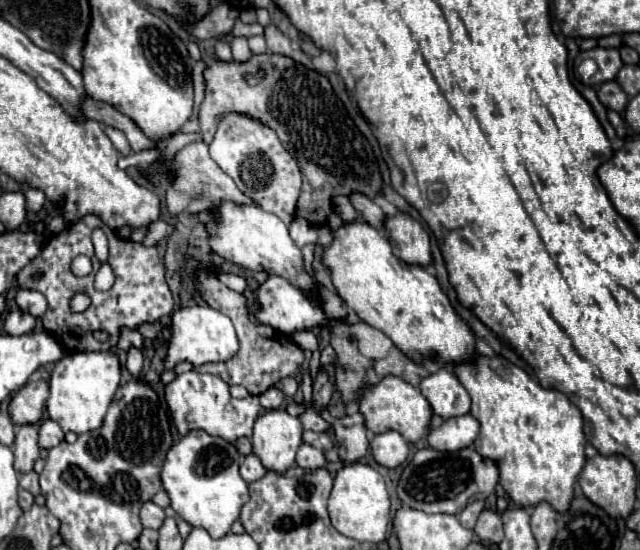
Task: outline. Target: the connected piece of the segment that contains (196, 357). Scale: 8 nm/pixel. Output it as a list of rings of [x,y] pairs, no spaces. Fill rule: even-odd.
[[[208,305],[182,307],[172,313],[172,339],[168,345],[168,357],[164,359],[164,365],[166,365],[166,371],[162,373],[164,379],[160,379],[160,383],[166,385],[174,379],[172,369],[180,361],[190,361],[192,365],[204,365],[210,361],[216,361],[216,363],[228,361],[238,353],[238,349],[240,349],[240,343],[238,343],[234,325],[224,313]]]

